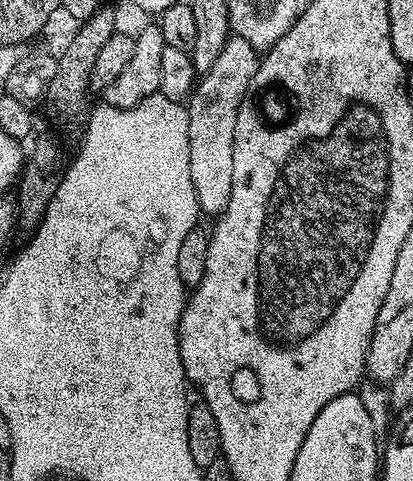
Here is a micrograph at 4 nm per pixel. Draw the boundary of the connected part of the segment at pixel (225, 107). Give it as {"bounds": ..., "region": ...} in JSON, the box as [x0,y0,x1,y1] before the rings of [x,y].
{"bounds":[187,36,260,216],"region":[[[229,36],[218,58],[208,71],[202,74],[194,87],[194,93],[187,99],[188,123],[190,124],[190,178],[198,196],[198,204],[205,215],[218,216],[230,198],[234,180],[234,124],[238,124],[238,112],[242,100],[254,80],[254,72],[260,67],[258,51],[245,38]]]}

